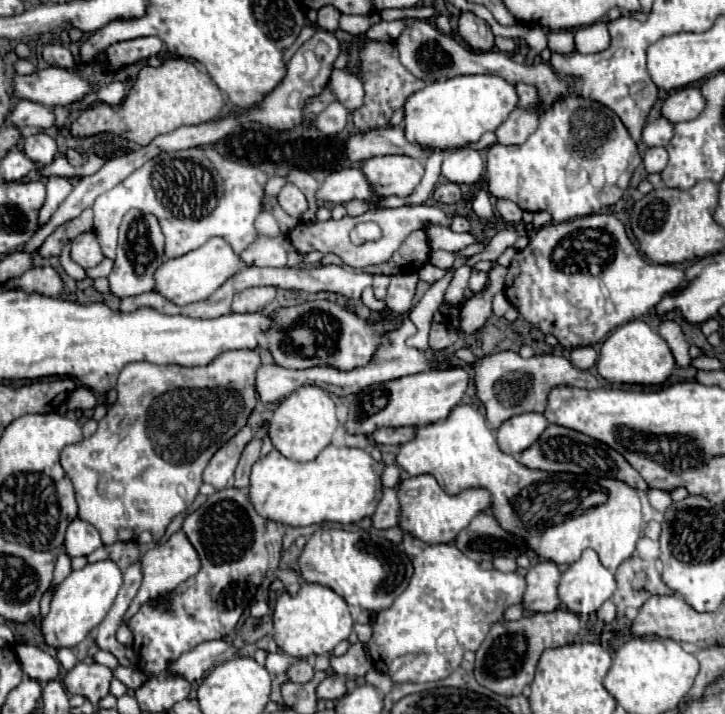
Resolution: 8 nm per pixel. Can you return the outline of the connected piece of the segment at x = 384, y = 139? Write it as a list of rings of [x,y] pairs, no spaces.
[[[394,126],[358,132],[346,140],[346,156],[350,162],[362,162],[386,154],[406,154],[412,158],[420,158],[428,152],[418,144],[410,144],[404,136],[404,130]]]

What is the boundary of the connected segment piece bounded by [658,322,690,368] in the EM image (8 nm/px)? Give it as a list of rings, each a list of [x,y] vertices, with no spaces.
[[[664,322],[658,332],[660,332],[660,336],[668,342],[670,350],[672,350],[672,354],[674,354],[674,358],[676,358],[676,364],[678,364],[680,368],[686,368],[686,366],[690,364],[690,354],[688,354],[690,344],[686,342],[686,338],[684,338],[684,334],[682,334],[682,328],[680,328],[676,322]]]

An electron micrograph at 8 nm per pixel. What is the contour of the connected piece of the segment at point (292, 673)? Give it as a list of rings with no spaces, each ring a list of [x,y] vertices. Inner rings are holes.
[[[302,660],[302,662],[294,664],[294,666],[290,666],[290,668],[288,668],[288,672],[286,672],[286,676],[288,676],[288,680],[290,680],[290,682],[306,684],[306,682],[310,682],[310,680],[312,680],[312,676],[314,676],[314,668],[310,666],[310,662]]]

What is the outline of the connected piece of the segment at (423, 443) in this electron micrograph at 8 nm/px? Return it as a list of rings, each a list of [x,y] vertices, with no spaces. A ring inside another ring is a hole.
[[[456,406],[452,412],[450,412],[450,416],[444,420],[444,422],[436,422],[436,424],[428,424],[428,426],[420,426],[418,430],[416,430],[416,438],[414,440],[410,440],[406,446],[402,444],[400,446],[400,450],[398,450],[398,456],[396,456],[396,460],[398,460],[398,464],[410,474],[410,476],[418,476],[418,474],[432,474],[436,480],[438,480],[438,484],[442,486],[442,490],[444,490],[444,486],[446,486],[446,492],[448,494],[458,494],[458,492],[462,492],[462,490],[466,490],[466,488],[486,488],[490,494],[492,494],[492,500],[494,500],[494,504],[490,506],[490,514],[498,520],[498,524],[502,524],[502,528],[506,528],[506,532],[510,532],[512,536],[518,536],[518,540],[522,540],[522,542],[526,542],[526,546],[536,554],[536,556],[540,556],[540,558],[546,558],[546,560],[550,560],[550,562],[554,562],[554,564],[558,564],[558,566],[566,566],[566,564],[574,564],[576,560],[580,560],[580,554],[586,550],[586,548],[592,548],[592,550],[596,550],[596,554],[598,554],[598,558],[602,560],[602,564],[606,566],[606,569],[610,571],[610,573],[618,578],[618,570],[630,560],[630,558],[636,558],[632,556],[634,554],[634,548],[636,548],[636,542],[638,542],[638,538],[642,536],[642,512],[640,512],[640,492],[636,490],[636,488],[630,488],[628,484],[624,484],[624,482],[620,482],[620,480],[612,480],[612,478],[600,478],[598,480],[598,476],[590,476],[590,474],[582,474],[582,476],[578,476],[578,474],[562,474],[562,472],[542,472],[542,470],[532,470],[532,468],[526,468],[524,464],[518,464],[518,460],[514,458],[514,456],[510,456],[510,454],[504,454],[500,448],[498,448],[498,444],[496,444],[496,440],[494,440],[494,436],[492,436],[492,432],[488,430],[488,426],[486,426],[486,418],[476,410],[476,408],[472,408],[472,406]]]

